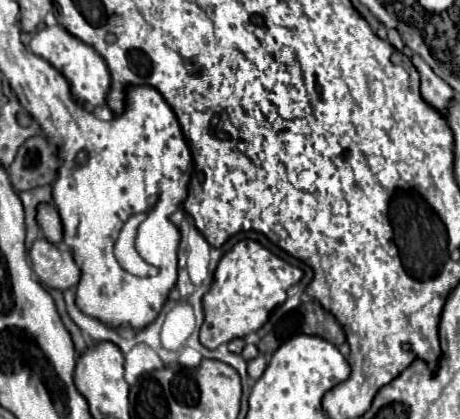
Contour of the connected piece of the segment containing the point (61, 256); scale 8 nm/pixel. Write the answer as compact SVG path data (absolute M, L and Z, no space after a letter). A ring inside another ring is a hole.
M36 239L30 249L32 269L40 283L52 289L68 289L80 281L80 269L70 251L60 251L46 239Z

